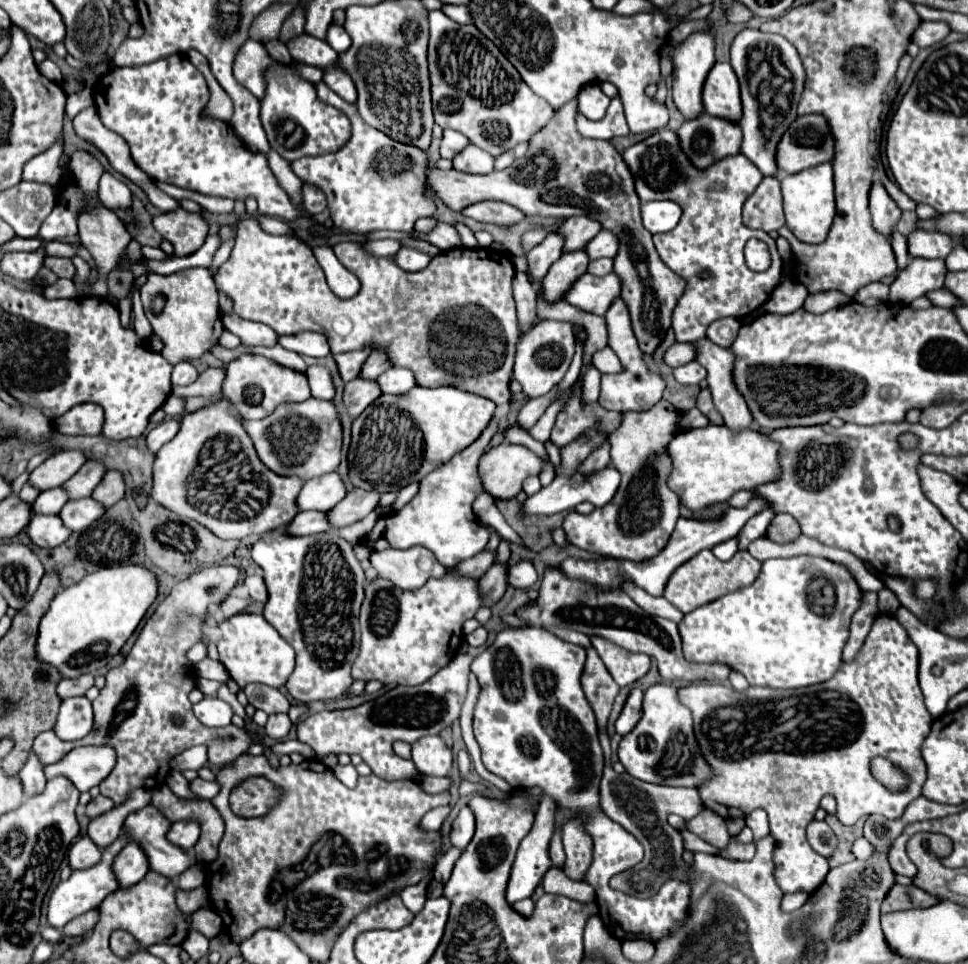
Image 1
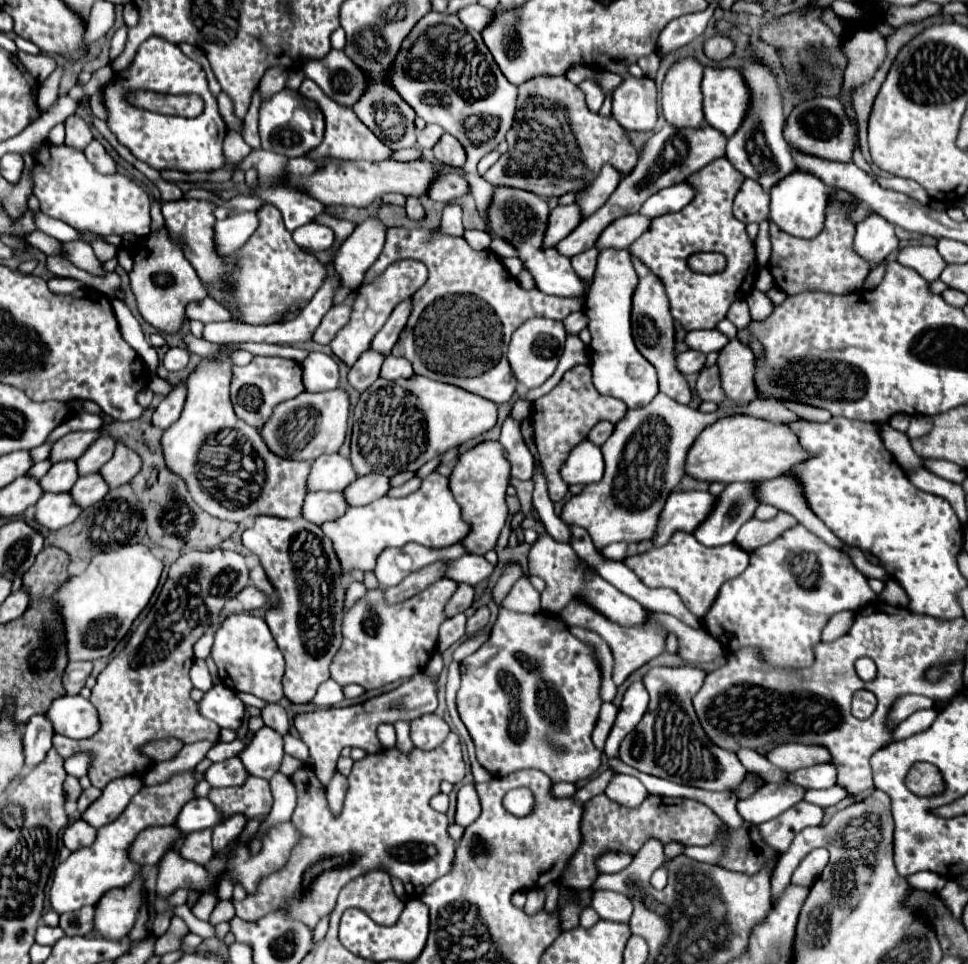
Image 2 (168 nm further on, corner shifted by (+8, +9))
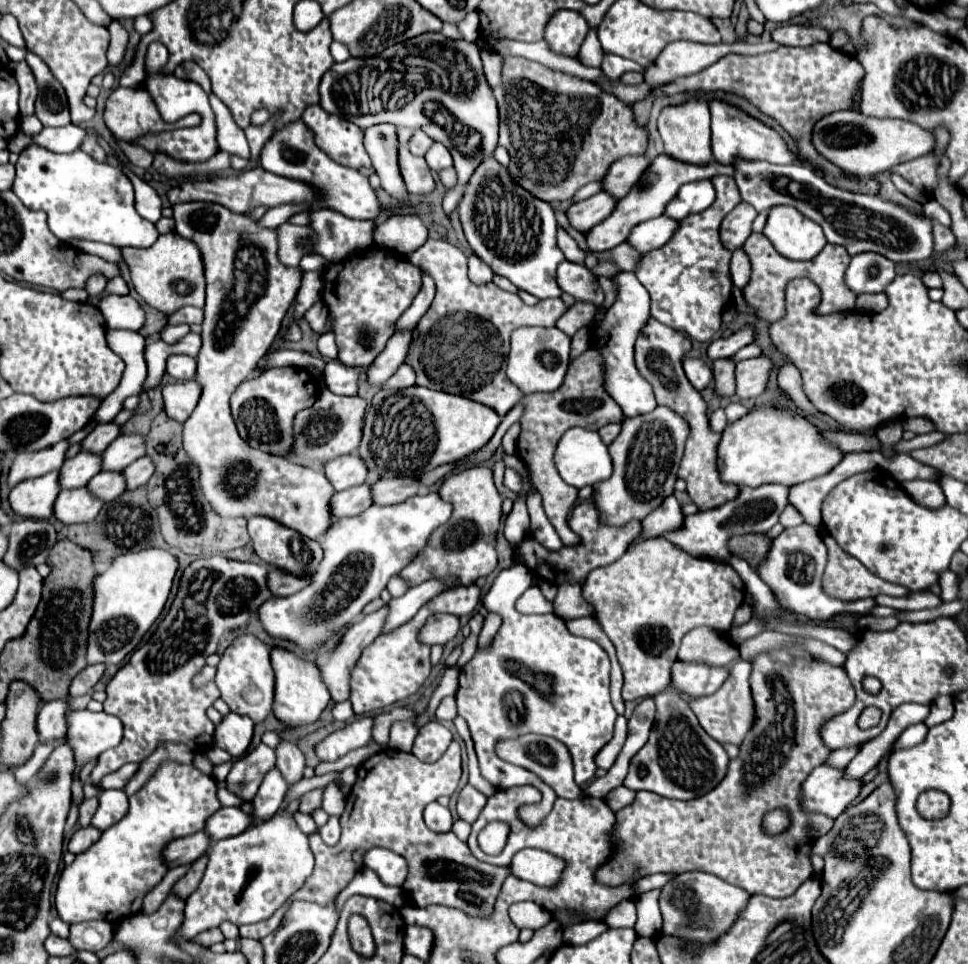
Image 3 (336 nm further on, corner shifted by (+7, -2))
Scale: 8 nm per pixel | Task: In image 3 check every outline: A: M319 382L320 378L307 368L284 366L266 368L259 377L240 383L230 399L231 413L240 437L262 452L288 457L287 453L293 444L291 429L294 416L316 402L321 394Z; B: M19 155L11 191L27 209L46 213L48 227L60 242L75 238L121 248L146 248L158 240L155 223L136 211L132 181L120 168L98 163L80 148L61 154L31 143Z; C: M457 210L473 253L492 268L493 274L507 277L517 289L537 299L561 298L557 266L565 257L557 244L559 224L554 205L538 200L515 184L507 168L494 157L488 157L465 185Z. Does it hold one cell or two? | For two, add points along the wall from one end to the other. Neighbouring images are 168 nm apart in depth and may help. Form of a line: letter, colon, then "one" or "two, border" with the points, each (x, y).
A: one
B: one
C: one

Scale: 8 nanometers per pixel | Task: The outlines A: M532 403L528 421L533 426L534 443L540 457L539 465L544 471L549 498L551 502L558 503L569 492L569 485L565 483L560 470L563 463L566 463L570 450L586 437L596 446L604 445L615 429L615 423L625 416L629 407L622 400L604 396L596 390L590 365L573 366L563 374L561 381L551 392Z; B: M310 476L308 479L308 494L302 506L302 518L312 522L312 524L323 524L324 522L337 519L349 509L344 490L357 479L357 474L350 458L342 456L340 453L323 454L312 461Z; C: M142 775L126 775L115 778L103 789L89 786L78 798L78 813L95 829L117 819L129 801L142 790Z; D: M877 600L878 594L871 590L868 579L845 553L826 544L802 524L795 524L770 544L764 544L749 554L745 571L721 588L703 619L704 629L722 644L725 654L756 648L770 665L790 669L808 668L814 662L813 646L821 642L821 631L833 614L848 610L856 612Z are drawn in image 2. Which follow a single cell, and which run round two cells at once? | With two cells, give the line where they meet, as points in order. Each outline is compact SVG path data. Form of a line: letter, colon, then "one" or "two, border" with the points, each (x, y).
A: two, border (614, 425), (608, 420), (601, 420), (586, 436)
B: two, border (343, 491), (318, 489), (308, 492)
C: two, border (102, 789), (101, 793), (80, 815)
D: one

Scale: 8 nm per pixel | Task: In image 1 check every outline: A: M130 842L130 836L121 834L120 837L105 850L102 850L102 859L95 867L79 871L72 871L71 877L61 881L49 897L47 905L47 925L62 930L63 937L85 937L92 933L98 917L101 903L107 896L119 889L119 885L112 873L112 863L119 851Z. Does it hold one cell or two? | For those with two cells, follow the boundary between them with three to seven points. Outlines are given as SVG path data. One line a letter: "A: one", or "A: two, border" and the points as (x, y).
A: two, border (97, 909), (92, 908), (82, 912), (61, 929)

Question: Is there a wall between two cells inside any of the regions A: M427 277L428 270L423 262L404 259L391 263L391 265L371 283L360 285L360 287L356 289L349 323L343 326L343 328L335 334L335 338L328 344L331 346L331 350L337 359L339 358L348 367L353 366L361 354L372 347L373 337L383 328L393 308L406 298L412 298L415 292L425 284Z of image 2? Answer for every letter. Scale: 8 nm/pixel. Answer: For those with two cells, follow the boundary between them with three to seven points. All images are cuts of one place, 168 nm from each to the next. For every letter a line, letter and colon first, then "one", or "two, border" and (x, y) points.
A: one

